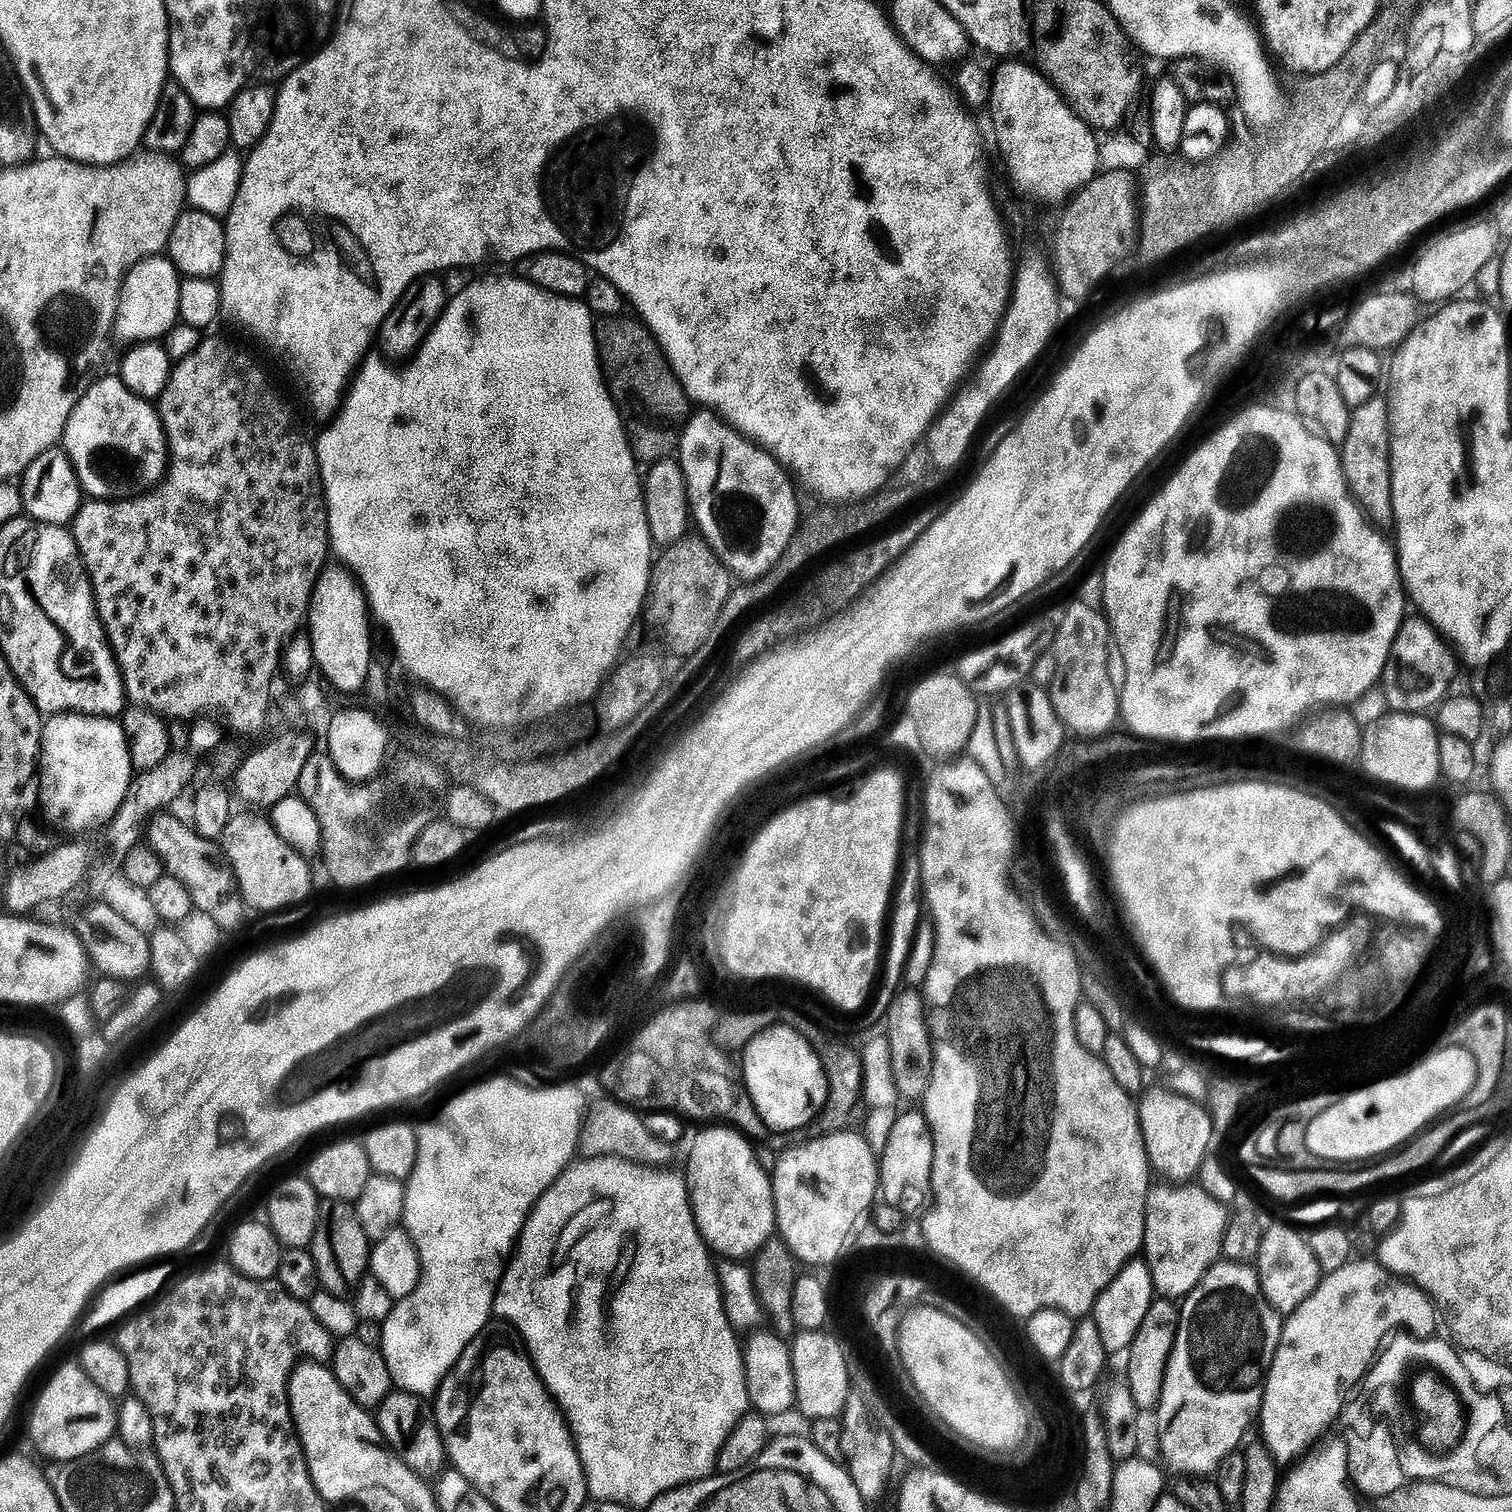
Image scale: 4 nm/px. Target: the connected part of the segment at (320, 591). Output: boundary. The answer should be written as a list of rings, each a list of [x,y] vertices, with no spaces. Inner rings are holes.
[[[349,575],[332,576],[321,579],[312,592],[312,604],[308,608],[308,619],[306,621],[307,635],[312,639],[313,658],[319,675],[329,685],[333,684],[340,692],[359,693],[367,680],[367,671],[374,663],[372,656],[372,632],[368,629],[370,625],[370,609],[368,607],[363,589],[355,579]]]

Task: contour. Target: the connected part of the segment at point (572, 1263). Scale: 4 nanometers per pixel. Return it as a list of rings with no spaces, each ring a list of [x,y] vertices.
[[[613,1156],[581,1159],[569,1166],[532,1209],[520,1233],[514,1255],[509,1259],[504,1276],[500,1279],[494,1305],[495,1315],[501,1316],[506,1323],[513,1324],[520,1331],[528,1347],[527,1355],[571,1427],[576,1449],[580,1451],[584,1476],[588,1479],[589,1497],[593,1501],[627,1504],[633,1510],[647,1509],[664,1493],[713,1475],[720,1448],[727,1442],[736,1424],[750,1412],[742,1344],[740,1340],[736,1341],[738,1332],[724,1313],[723,1290],[717,1275],[717,1265],[708,1245],[700,1236],[685,1177],[675,1176],[668,1171],[672,1170],[646,1168],[643,1164],[631,1164],[629,1160],[619,1160]]]

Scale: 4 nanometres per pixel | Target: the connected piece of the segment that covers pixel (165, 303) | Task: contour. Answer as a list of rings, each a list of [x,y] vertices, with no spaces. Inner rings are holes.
[[[167,255],[151,256],[138,266],[130,270],[130,274],[124,277],[124,285],[120,291],[120,309],[116,315],[114,325],[115,335],[125,336],[128,342],[156,342],[167,337],[168,333],[176,327],[180,320],[180,282],[181,275],[173,266]]]

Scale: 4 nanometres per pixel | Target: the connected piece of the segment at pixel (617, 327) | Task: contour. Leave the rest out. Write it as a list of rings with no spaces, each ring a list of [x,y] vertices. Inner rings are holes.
[[[627,315],[601,319],[596,324],[596,349],[600,355],[600,369],[604,371],[604,382],[620,412],[632,455],[641,465],[649,466],[658,460],[669,459],[679,449],[680,433],[690,415],[690,401],[656,337],[639,319],[628,319]]]

